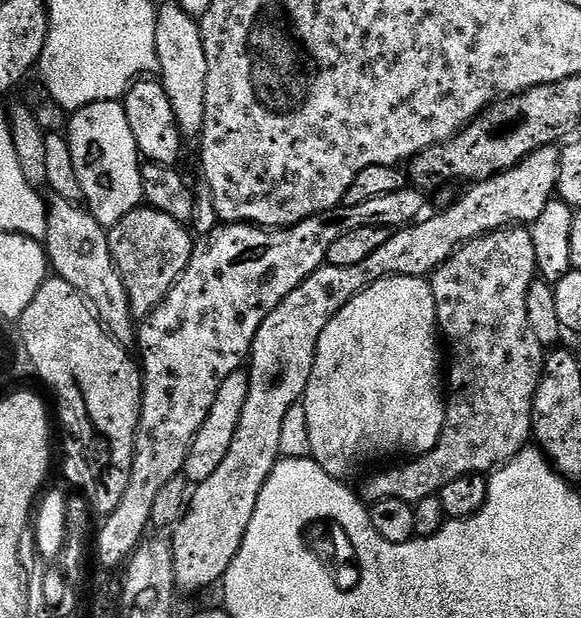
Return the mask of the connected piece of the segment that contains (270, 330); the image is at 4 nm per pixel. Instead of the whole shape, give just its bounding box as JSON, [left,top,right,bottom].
[172,147,561,592]

